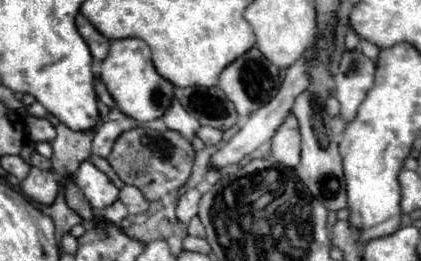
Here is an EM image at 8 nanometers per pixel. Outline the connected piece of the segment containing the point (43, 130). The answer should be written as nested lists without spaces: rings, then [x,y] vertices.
[[[27,116],[25,126],[27,126],[27,136],[33,142],[51,142],[55,138],[55,128],[47,118]]]

